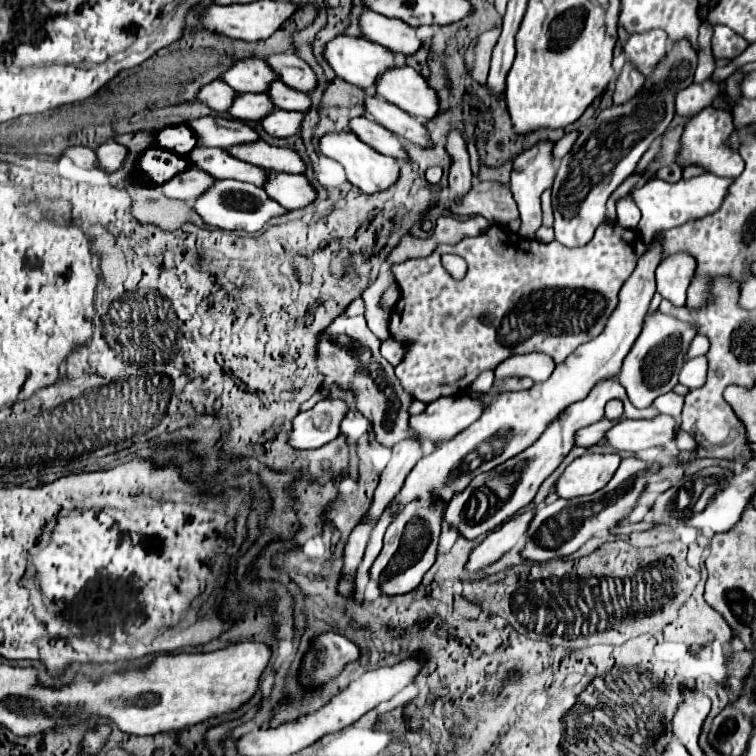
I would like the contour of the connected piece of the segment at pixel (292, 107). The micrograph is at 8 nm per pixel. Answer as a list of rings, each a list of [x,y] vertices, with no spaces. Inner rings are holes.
[[[276,81],[274,85],[270,85],[270,93],[268,95],[274,101],[274,105],[278,105],[278,109],[306,113],[312,107],[312,99],[310,99],[308,93],[292,89],[292,87],[284,85],[282,81]]]

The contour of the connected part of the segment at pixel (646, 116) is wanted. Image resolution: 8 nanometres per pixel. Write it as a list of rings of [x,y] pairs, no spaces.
[[[676,41],[666,57],[646,77],[638,95],[624,105],[604,109],[600,115],[588,121],[572,151],[562,157],[556,181],[552,185],[554,233],[558,243],[566,247],[582,247],[594,237],[596,227],[606,219],[606,201],[610,195],[624,183],[628,175],[632,175],[650,143],[662,135],[674,119],[674,97],[680,89],[694,81],[696,63],[698,57],[690,41]]]

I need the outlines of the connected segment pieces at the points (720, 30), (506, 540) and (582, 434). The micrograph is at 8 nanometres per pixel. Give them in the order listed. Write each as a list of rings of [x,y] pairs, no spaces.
[[[714,25],[712,35],[712,51],[716,59],[734,59],[738,57],[750,43],[746,43],[744,37],[728,29],[726,25]]]
[[[530,509],[530,511],[526,511],[526,513],[518,513],[518,515],[514,515],[512,519],[508,519],[502,527],[494,529],[494,531],[472,551],[466,569],[468,569],[468,571],[480,571],[480,569],[484,569],[486,565],[494,563],[496,559],[500,559],[504,553],[508,553],[508,551],[516,545],[518,537],[520,537],[522,533],[526,533],[532,517],[534,517],[534,509]]]
[[[624,417],[612,419],[612,421],[610,421],[610,419],[602,419],[602,421],[598,421],[598,423],[582,429],[582,431],[578,431],[576,445],[580,445],[580,447],[592,447],[592,445],[596,445],[596,443],[606,435],[606,431],[612,429],[616,423],[620,423],[622,419],[624,419]]]

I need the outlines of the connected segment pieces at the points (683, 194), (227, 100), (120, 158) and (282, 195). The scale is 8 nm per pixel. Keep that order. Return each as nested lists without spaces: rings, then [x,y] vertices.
[[[702,173],[702,175],[690,177],[690,179],[684,179],[682,177],[676,183],[658,181],[658,179],[646,181],[644,187],[640,187],[640,189],[636,189],[632,193],[634,195],[634,201],[638,203],[641,211],[641,219],[637,230],[642,240],[648,243],[648,241],[652,241],[652,235],[656,231],[678,227],[678,225],[682,225],[686,221],[702,219],[702,217],[718,211],[732,183],[734,183],[734,179],[718,177],[718,175],[712,175],[712,173]]]
[[[212,81],[206,87],[202,87],[198,93],[198,101],[208,103],[208,107],[218,113],[226,113],[234,103],[234,99],[236,99],[236,91],[224,81]]]
[[[106,141],[104,145],[100,145],[96,149],[96,153],[98,153],[98,163],[104,169],[112,171],[112,169],[120,169],[122,167],[122,163],[124,163],[124,159],[128,155],[128,149],[124,145],[116,143],[116,141],[114,143],[112,141]]]
[[[278,173],[276,177],[270,177],[270,185],[264,185],[264,189],[288,211],[304,209],[318,197],[316,189],[304,175]]]

